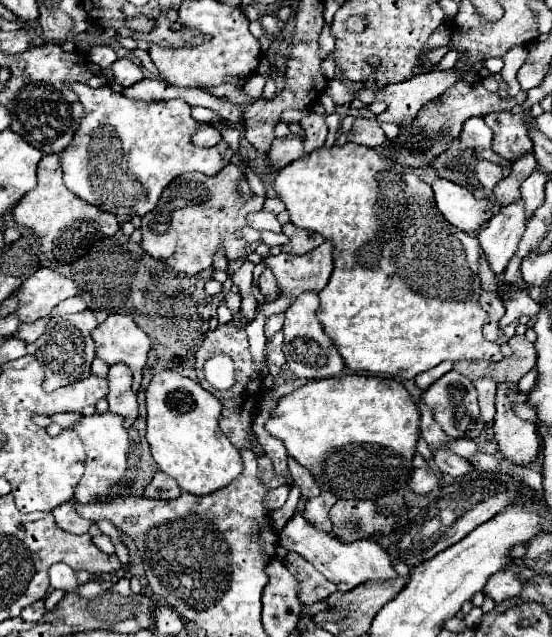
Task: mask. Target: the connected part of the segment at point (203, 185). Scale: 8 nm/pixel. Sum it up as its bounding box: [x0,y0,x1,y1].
[141,158,265,274]

